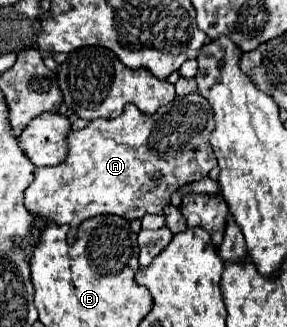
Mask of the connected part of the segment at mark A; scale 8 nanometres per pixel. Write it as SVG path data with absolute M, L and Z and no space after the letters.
M195 92L195 94L187 94L187 96L175 96L175 100L173 100L171 104L161 106L155 114L143 114L143 112L139 112L137 106L127 104L121 116L117 116L117 118L113 118L113 120L97 118L97 120L91 120L85 128L71 132L69 138L67 138L67 142L69 142L69 156L67 156L67 160L61 162L59 166L35 168L35 172L33 172L33 174L35 174L35 180L33 180L31 186L25 190L25 206L27 206L27 210L29 210L31 214L41 214L45 220L53 220L53 222L57 222L57 224L69 224L69 228L71 228L69 234L73 234L73 232L77 230L77 226L79 226L83 220L87 220L87 218L91 218L91 216L97 216L97 214L117 214L117 216L121 216L121 218L125 218L125 220L143 218L145 214L163 214L163 208L169 204L169 196L171 196L179 186L183 186L183 184L187 184L187 182L195 182L195 180L199 180L199 178L205 178L205 176L209 174L209 170L217 166L217 158L215 158L215 154L213 154L213 150L211 150L211 144L209 144L209 136L211 136L213 128L215 128L215 122L213 122L211 106L209 106L207 98L199 96L197 92Z

